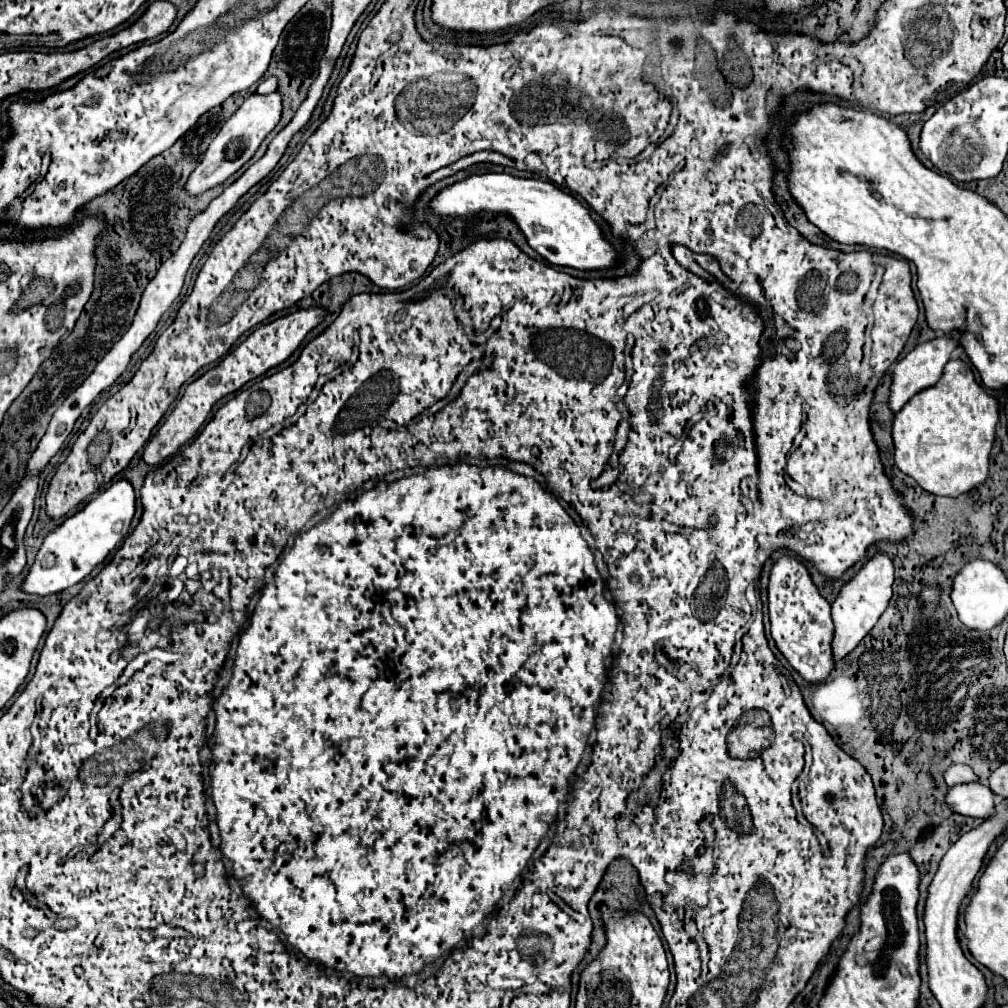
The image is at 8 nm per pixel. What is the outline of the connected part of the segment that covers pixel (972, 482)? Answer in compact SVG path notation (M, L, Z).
M951 359L945 365L943 377L937 385L927 387L913 395L893 421L893 445L897 467L913 477L923 489L935 495L959 497L971 491L975 485L985 483L989 475L989 455L995 441L995 429L999 423L999 401L985 393L985 387L977 385L973 371L961 359Z

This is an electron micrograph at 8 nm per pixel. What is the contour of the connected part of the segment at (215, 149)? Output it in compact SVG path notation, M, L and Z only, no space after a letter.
M269 93L269 95L251 95L243 101L243 105L225 121L217 137L211 141L209 149L205 151L201 163L195 167L195 171L189 175L185 183L185 193L187 195L203 195L205 191L213 189L215 185L221 185L225 179L229 179L235 171L239 171L257 151L261 141L267 137L267 133L273 131L281 117L281 95L279 93Z

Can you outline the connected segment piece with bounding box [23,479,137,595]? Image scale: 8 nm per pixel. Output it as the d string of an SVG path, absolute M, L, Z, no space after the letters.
M119 479L105 493L91 499L79 513L67 517L63 525L45 537L37 559L23 583L23 591L35 595L51 595L85 579L99 563L103 563L103 559L117 547L117 543L127 537L135 517L135 499L137 497L133 485Z

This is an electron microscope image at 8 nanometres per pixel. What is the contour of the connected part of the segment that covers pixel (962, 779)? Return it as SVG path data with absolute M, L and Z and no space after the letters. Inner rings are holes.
M951 765L947 771L945 771L945 783L949 787L953 785L961 785L961 783L973 783L973 781L979 781L979 777L971 771L971 767L967 765Z

